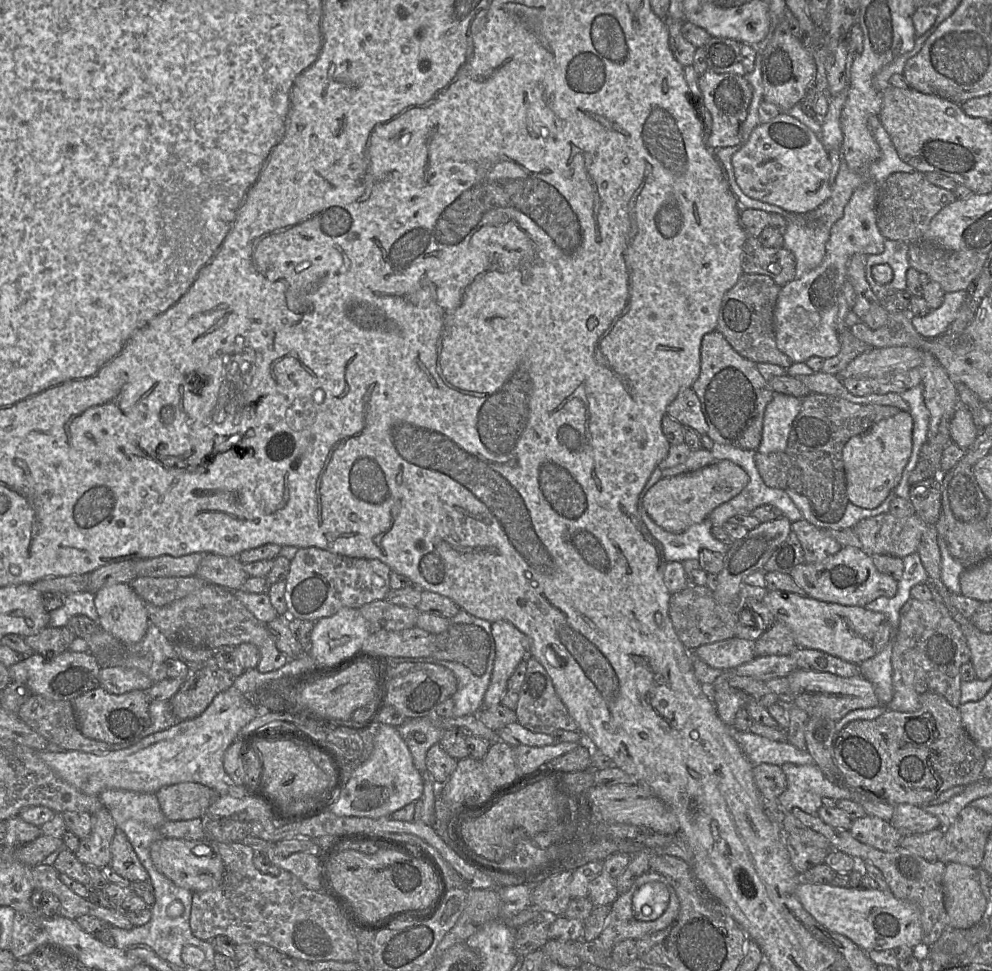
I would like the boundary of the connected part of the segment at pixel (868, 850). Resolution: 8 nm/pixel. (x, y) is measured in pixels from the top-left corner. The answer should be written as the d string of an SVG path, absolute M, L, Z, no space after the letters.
M793 808L791 813L805 826L827 838L834 850L842 851L856 860L870 861L878 868L882 872L891 893L897 899L915 905L919 909L922 925L922 944L931 946L948 928L942 888L942 878L946 867L943 862L929 862L902 847L898 847L891 852L883 852L859 842L851 835L849 830L826 824L817 815L807 814L799 808Z

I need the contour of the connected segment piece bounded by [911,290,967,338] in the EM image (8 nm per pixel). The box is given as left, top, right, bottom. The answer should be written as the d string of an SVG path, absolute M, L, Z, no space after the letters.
M960 290L945 293L939 308L931 310L924 317L911 316L913 327L924 338L934 338L946 333L965 302L966 292L967 290Z

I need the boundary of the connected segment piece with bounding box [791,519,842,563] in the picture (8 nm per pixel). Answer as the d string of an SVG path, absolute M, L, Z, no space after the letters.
M805 519L792 522L791 527L800 540L805 563L818 563L842 548L825 530Z

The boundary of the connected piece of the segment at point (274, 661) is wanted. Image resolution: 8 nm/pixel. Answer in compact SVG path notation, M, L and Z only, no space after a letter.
M207 584L199 590L166 606L158 607L145 603L148 618L172 643L190 644L195 647L217 649L221 646L237 647L242 643L255 645L261 654L256 669L261 673L275 671L289 660L280 652L267 629L230 590L214 584Z

